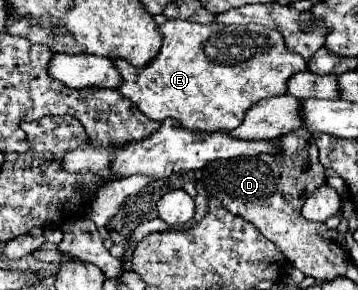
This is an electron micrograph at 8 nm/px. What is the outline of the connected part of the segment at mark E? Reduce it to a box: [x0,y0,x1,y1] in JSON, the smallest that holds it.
[115,20,309,130]

